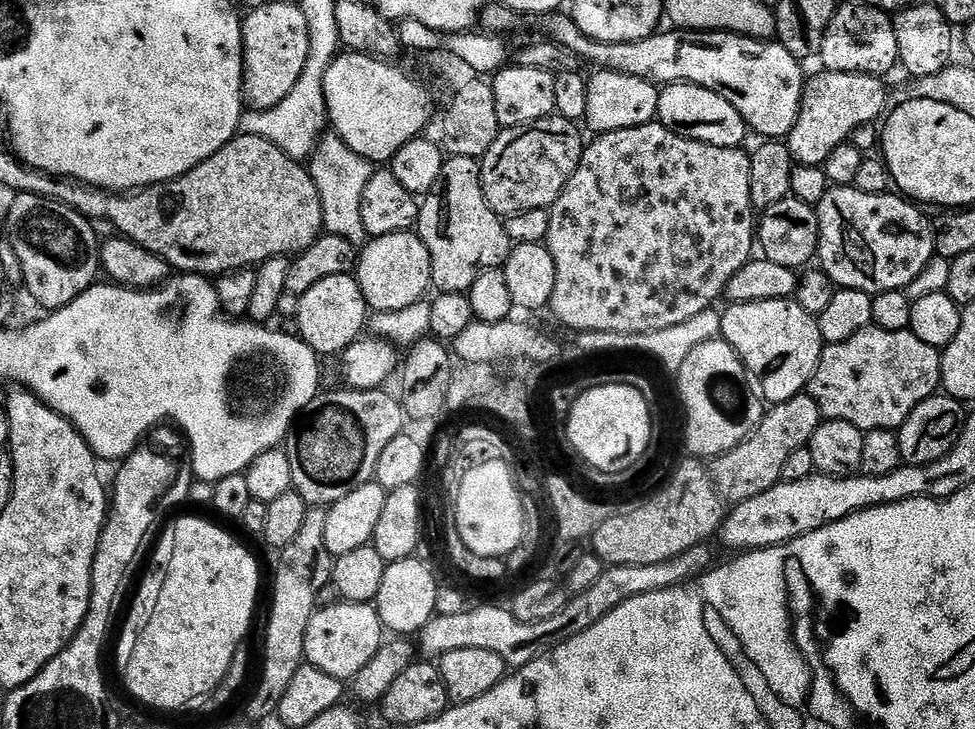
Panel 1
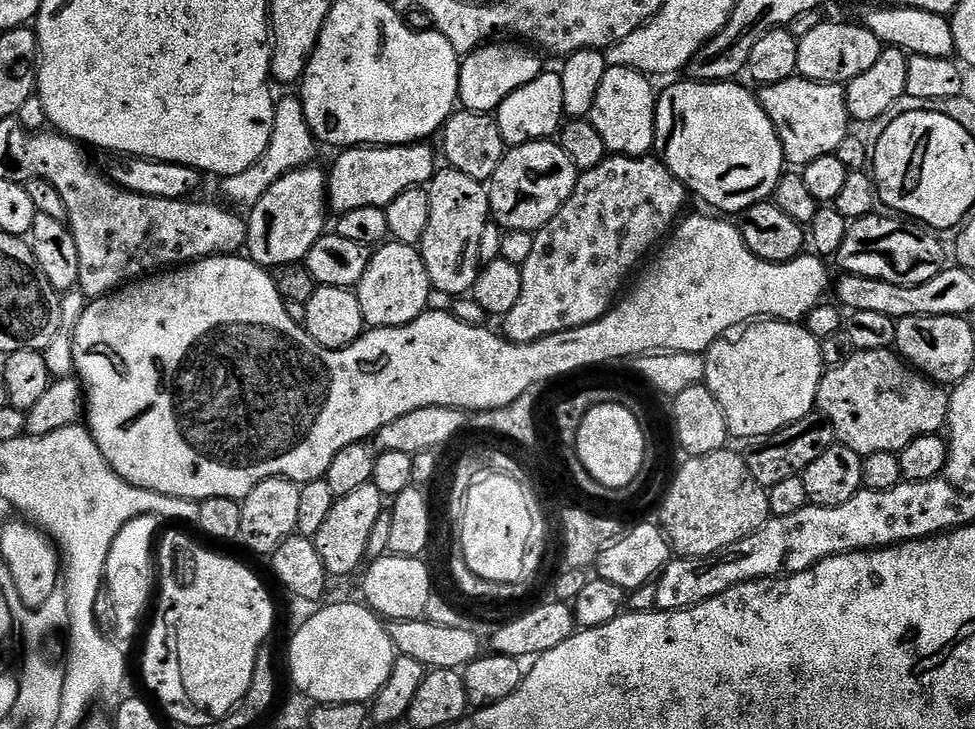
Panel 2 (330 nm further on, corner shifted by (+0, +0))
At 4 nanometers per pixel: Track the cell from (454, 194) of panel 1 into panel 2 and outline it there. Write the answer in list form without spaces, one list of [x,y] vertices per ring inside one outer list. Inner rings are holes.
[[[444,166],[428,181],[426,191],[430,198],[430,222],[426,222],[426,234],[422,234],[418,247],[428,277],[437,293],[445,292],[449,298],[467,297],[482,267],[482,230],[490,222],[488,188],[470,178],[470,174]]]

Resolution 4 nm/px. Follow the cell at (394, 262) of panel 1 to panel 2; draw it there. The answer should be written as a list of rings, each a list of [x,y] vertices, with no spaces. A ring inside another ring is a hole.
[[[385,242],[369,255],[366,274],[362,274],[362,282],[356,285],[354,291],[369,329],[405,328],[429,311],[428,299],[434,296],[419,247],[395,242]]]

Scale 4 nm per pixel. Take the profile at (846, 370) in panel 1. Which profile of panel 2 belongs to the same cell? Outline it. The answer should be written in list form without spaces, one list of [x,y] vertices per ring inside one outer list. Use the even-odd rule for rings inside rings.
[[[891,347],[878,350],[866,349],[853,351],[849,360],[825,371],[818,386],[816,408],[834,426],[837,441],[857,452],[859,456],[865,457],[883,452],[899,454],[903,448],[910,446],[910,442],[914,442],[914,438],[937,435],[947,425],[949,395],[947,387],[917,372]]]

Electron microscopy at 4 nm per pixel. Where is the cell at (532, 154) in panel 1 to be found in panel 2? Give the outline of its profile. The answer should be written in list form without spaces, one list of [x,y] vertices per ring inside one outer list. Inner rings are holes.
[[[555,139],[531,140],[509,147],[488,188],[491,219],[509,232],[526,230],[535,234],[562,210],[570,194],[574,194],[577,179],[578,169]]]

